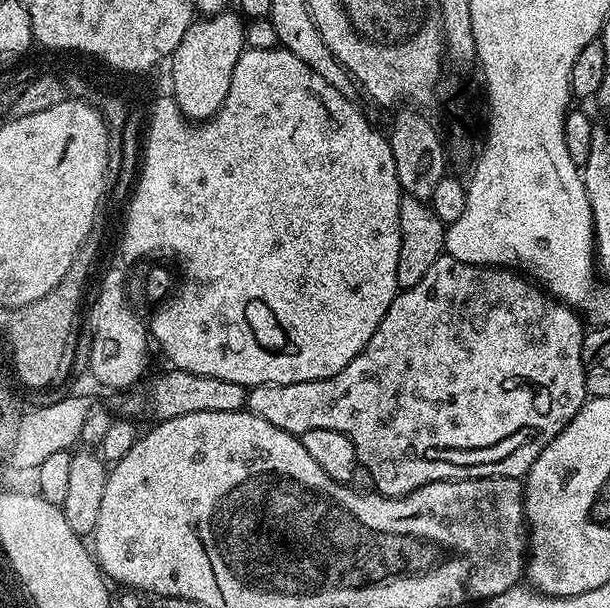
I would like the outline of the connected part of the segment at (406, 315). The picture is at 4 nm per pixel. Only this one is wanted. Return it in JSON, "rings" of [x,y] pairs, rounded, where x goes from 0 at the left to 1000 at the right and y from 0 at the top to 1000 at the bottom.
{"rings":[[[728,416],[711,431],[708,442],[702,442],[702,449],[695,449],[695,456],[689,456],[689,462],[682,462],[682,469],[654,477],[652,487],[648,488],[636,508],[636,515],[630,515],[616,548],[610,548],[603,567],[597,567],[593,579],[577,594],[570,594],[570,600],[564,600],[564,607],[557,607],[557,613],[525,627],[498,627],[464,637],[451,630],[411,637],[403,646],[402,674],[411,676],[420,686],[433,686],[433,692],[439,692],[439,699],[452,699],[452,706],[466,706],[490,719],[505,712],[505,706],[551,706],[551,712],[564,712],[574,720],[584,738],[589,770],[607,780],[607,788],[613,793],[611,806],[621,814],[634,814],[638,821],[652,821],[695,798],[730,788],[805,788],[807,785],[856,788],[869,771],[866,752],[859,745],[852,745],[856,755],[849,755],[849,758],[856,758],[852,765],[857,771],[852,768],[843,771],[843,765],[836,765],[839,771],[833,768],[830,775],[816,775],[816,762],[813,762],[807,771],[797,768],[784,778],[777,778],[777,771],[767,775],[764,752],[754,755],[754,748],[748,748],[751,768],[741,768],[741,745],[826,748],[836,738],[843,738],[856,725],[856,715],[869,712],[869,706],[885,706],[895,699],[895,715],[898,715],[898,706],[902,706],[902,712],[916,715],[934,697],[938,686],[944,686],[944,679],[964,655],[961,648],[962,609],[954,597],[957,536],[954,538],[952,528],[946,523],[952,525],[928,500],[916,498],[893,477],[877,470],[867,457],[857,456],[841,444],[821,439],[775,439],[770,433],[748,429],[741,421]]]}

